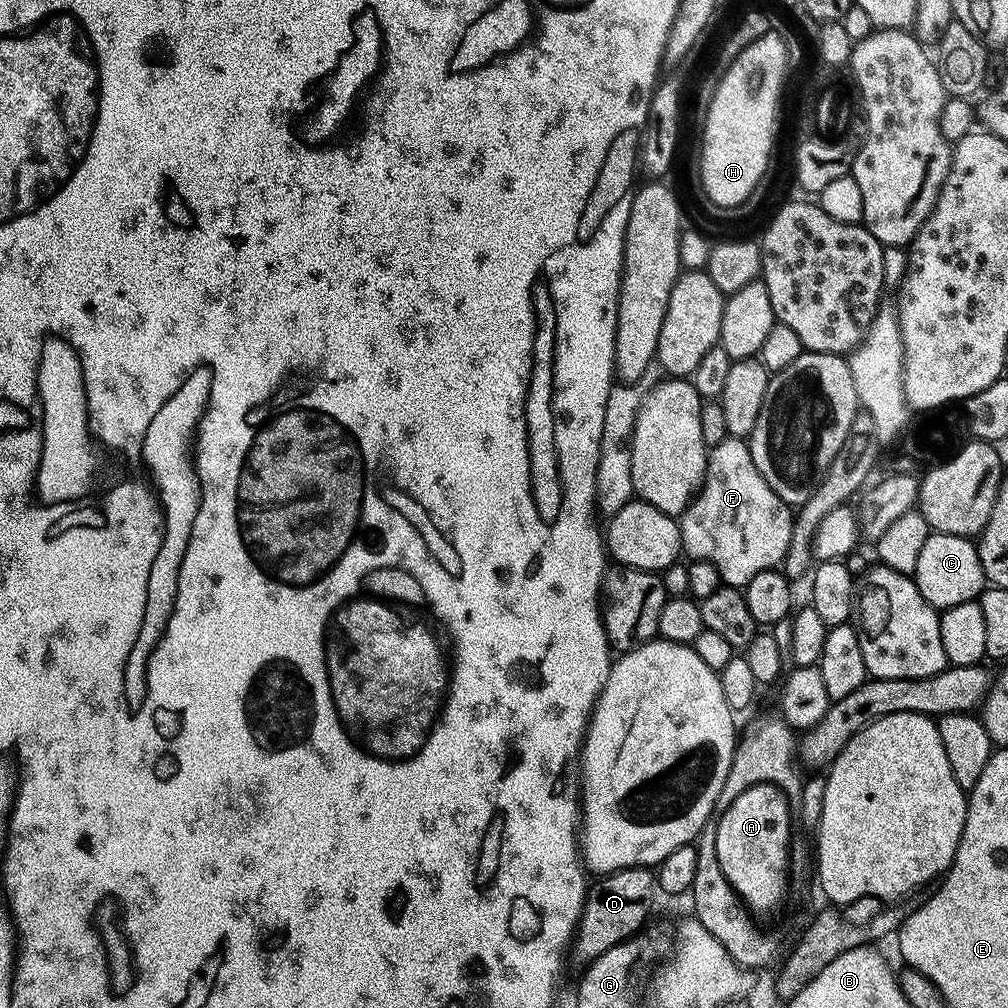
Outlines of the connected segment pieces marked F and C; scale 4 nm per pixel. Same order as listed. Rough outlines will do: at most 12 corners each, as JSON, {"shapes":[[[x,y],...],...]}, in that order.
{"shapes":[[[748,440],[710,449],[685,557],[742,590],[783,565],[793,509]],[[932,532],[914,579],[937,610],[986,587],[979,547]]]}

